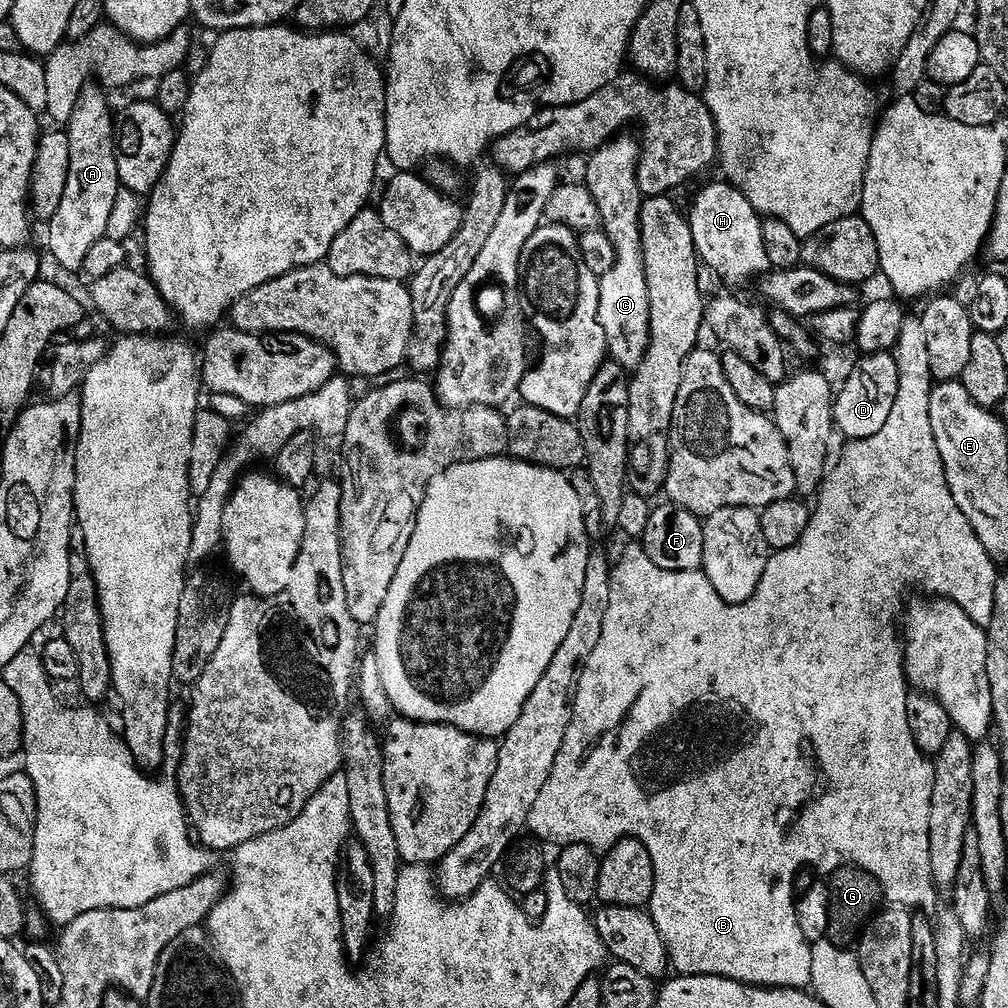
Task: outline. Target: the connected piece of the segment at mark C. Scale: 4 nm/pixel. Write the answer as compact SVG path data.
M621 134L597 152L587 157L588 169L582 176L588 185L594 202L598 202L598 214L602 230L614 246L614 270L600 277L598 318L608 343L607 355L623 368L635 370L647 354L652 340L650 316L650 291L647 289L646 262L643 258L642 214L645 197L640 193L638 170L642 144L639 139L631 140L628 134Z

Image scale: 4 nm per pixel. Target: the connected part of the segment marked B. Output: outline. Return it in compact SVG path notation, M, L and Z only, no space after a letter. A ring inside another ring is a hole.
M919 318L905 319L902 334L894 349L894 355L900 371L898 374L898 394L894 398L894 410L890 410L890 418L886 418L886 426L882 426L882 430L878 430L878 434L874 434L870 438L853 440L843 445L845 447L844 453L841 454L840 461L837 462L836 469L832 472L832 477L829 480L827 477L823 481L822 487L815 497L812 521L810 526L806 528L806 534L794 546L790 546L781 552L773 551L769 555L768 565L762 574L762 582L758 582L758 590L746 602L727 604L718 594L718 590L714 590L710 578L704 575L703 571L675 572L654 566L654 562L650 562L650 558L644 553L643 547L640 546L629 550L628 560L622 561L620 568L618 564L612 569L612 608L606 610L606 622L602 625L602 639L598 641L594 654L590 654L590 662L586 662L584 672L580 675L580 684L576 687L576 694L572 701L572 721L566 730L566 742L562 742L562 750L558 750L554 770L550 770L550 778L546 778L546 786L542 786L542 794L538 794L538 802L534 802L534 810L530 810L527 831L533 832L537 836L533 837L540 842L553 840L556 846L584 844L586 847L594 849L598 854L607 854L617 842L626 839L628 836L633 836L634 839L642 841L650 850L650 854L656 863L656 889L652 895L650 911L658 926L658 934L662 934L662 942L666 942L671 967L679 975L721 976L727 980L738 980L741 984L750 984L762 988L807 989L811 985L811 981L808 979L808 950L803 948L800 941L802 926L798 926L798 914L796 913L798 903L796 875L803 868L817 868L818 871L824 872L823 874L831 874L836 871L838 866L858 866L862 870L866 870L879 882L885 901L891 902L904 910L931 909L932 900L928 896L938 892L938 881L936 873L932 870L932 855L930 854L930 846L932 845L930 806L934 794L936 765L929 757L925 756L924 752L914 742L914 734L910 730L910 718L906 718L906 702L910 695L910 685L904 673L904 641L898 625L901 623L902 613L906 608L904 595L907 594L908 587L912 587L921 588L924 591L921 593L932 598L953 600L962 610L966 610L966 614L970 614L970 618L976 625L982 629L988 629L990 618L994 614L994 586L998 575L998 564L997 561L992 559L992 553L986 551L982 546L978 534L974 534L974 526L970 526L970 522L966 522L966 514L962 514L962 510L958 510L958 502L954 502L954 494L950 494L950 486L946 482L946 470L942 466L942 454L938 454L938 442L934 442L934 430L930 427L930 394L934 387L934 377L930 370L930 354L926 350L926 330L922 327ZM920 888L924 888L924 892L928 896L919 896Z

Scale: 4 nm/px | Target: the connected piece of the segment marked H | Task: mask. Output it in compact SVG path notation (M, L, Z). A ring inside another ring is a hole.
M719 183L706 185L697 194L692 209L686 212L699 263L705 269L713 268L722 279L732 284L740 284L743 280L755 281L772 268L763 238L764 220L754 206L750 206L746 194L732 184Z

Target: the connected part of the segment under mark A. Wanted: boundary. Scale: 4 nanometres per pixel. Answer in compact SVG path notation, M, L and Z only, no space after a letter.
M88 86L77 102L77 108L66 125L68 133L68 181L66 194L62 194L62 206L47 221L48 248L52 256L68 272L79 273L83 269L87 255L94 250L94 246L108 235L108 227L118 202L118 194L122 187L120 182L120 167L118 166L118 124L112 121L112 108L108 105L109 93L103 87Z

